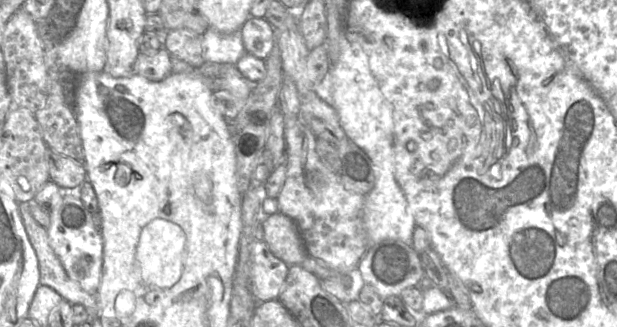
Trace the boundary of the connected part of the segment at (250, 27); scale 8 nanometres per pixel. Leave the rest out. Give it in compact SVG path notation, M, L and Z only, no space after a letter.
M249 17L241 27L241 37L247 53L265 60L274 44L274 29L264 18Z

